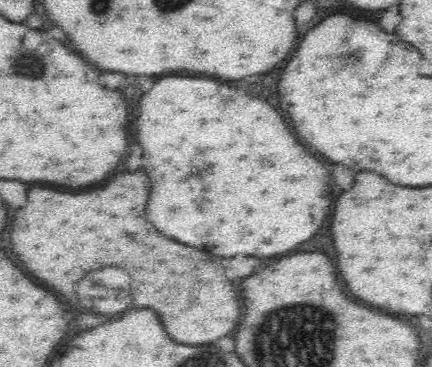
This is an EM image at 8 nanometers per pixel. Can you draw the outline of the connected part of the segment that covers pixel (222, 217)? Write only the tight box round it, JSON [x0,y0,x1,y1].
[138,77,334,257]

